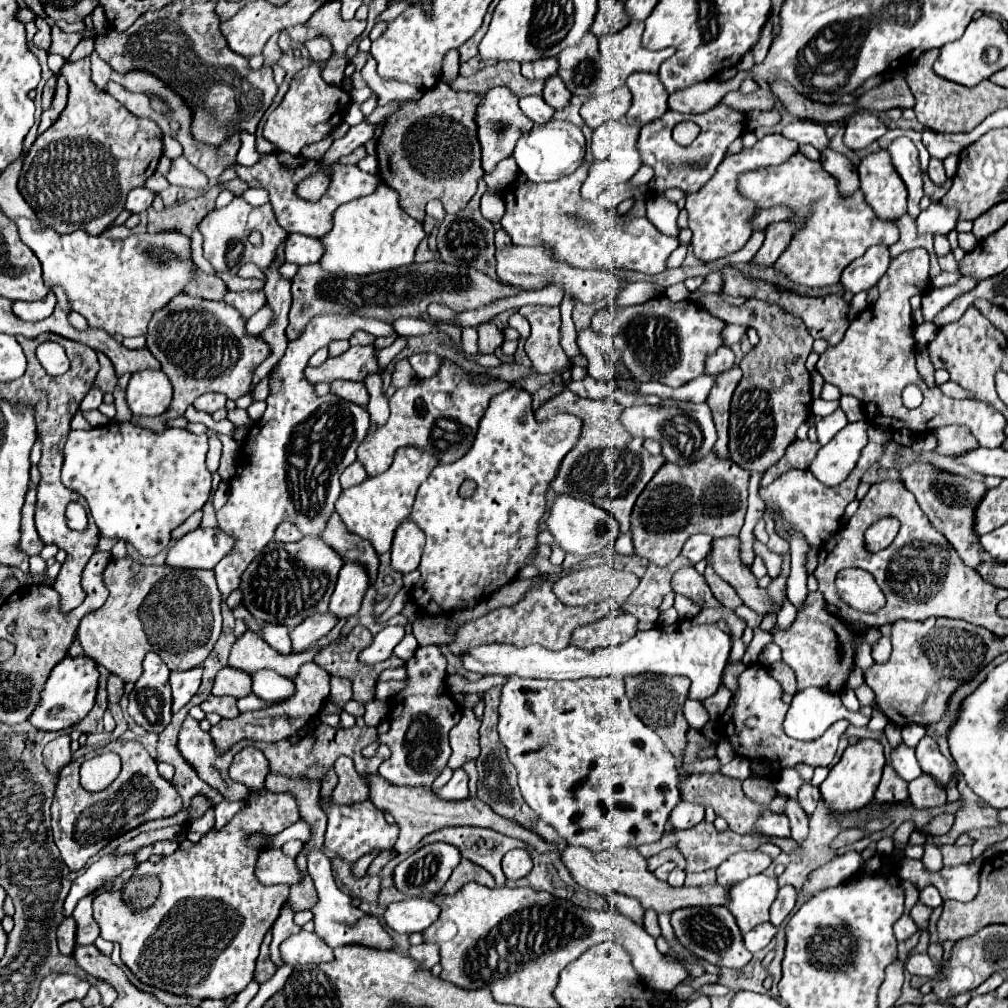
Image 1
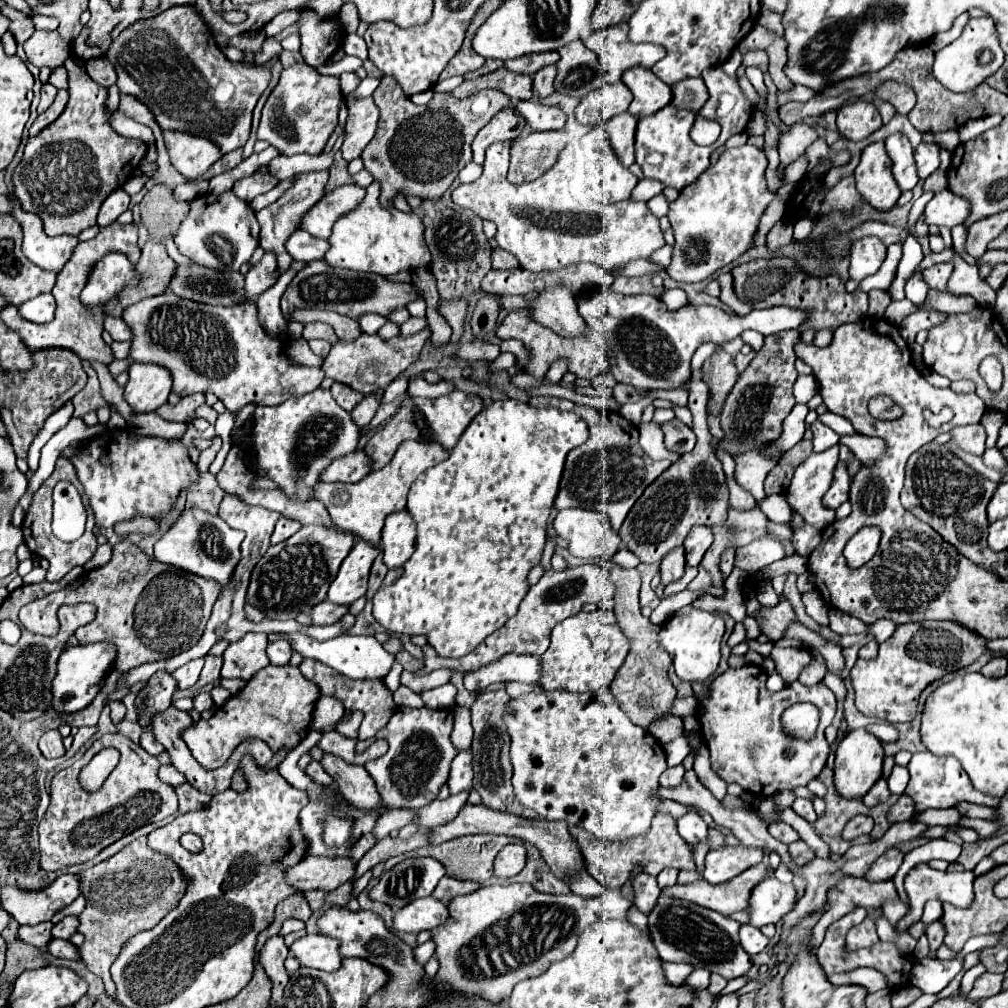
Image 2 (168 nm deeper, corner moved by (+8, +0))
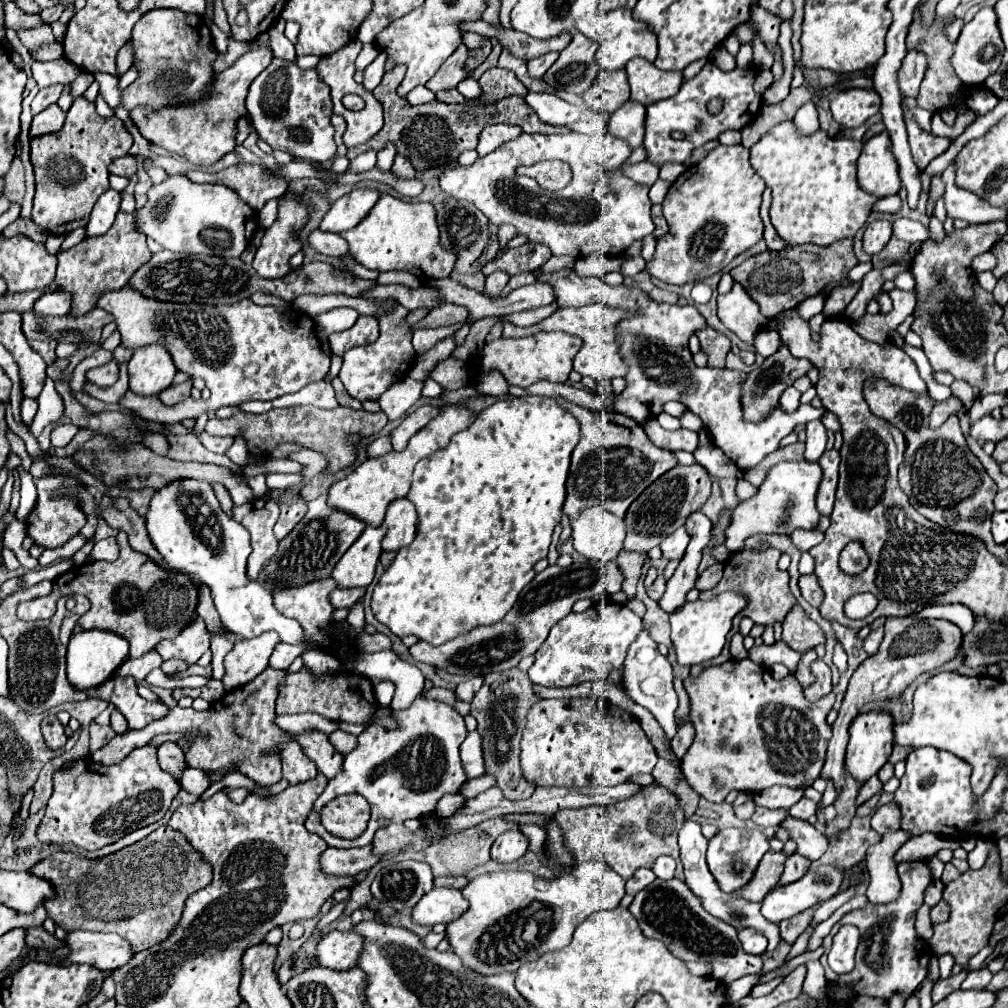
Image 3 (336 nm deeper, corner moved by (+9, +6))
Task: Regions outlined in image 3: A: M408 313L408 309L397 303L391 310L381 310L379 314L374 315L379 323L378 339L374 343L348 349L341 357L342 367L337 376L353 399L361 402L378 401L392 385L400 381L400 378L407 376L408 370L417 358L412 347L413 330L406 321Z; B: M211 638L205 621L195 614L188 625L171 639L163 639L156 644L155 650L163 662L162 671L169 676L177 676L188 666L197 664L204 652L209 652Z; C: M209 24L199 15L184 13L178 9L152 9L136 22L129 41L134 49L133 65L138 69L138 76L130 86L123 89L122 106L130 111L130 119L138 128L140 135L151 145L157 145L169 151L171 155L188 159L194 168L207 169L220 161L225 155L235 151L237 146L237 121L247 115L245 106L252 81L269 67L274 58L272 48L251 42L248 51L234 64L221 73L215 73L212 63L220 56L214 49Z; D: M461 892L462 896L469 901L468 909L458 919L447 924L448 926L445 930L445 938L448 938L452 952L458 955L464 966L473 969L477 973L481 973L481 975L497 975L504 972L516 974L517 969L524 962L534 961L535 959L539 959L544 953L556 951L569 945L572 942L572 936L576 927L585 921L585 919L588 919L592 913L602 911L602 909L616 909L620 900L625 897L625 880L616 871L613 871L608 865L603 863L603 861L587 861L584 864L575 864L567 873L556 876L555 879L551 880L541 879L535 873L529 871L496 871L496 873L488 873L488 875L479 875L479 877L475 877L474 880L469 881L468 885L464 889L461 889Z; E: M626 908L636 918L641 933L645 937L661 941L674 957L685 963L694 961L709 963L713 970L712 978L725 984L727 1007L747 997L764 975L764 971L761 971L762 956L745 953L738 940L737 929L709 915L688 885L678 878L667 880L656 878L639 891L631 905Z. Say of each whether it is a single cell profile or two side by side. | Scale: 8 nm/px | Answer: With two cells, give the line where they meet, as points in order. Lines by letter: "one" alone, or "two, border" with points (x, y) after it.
A: one
B: two, border (163, 660), (180, 658), (189, 665)
C: two, border (215, 74), (208, 82), (203, 95), (195, 99), (155, 109), (138, 104), (129, 110)
D: one
E: two, border (760, 971), (740, 976), (725, 984)

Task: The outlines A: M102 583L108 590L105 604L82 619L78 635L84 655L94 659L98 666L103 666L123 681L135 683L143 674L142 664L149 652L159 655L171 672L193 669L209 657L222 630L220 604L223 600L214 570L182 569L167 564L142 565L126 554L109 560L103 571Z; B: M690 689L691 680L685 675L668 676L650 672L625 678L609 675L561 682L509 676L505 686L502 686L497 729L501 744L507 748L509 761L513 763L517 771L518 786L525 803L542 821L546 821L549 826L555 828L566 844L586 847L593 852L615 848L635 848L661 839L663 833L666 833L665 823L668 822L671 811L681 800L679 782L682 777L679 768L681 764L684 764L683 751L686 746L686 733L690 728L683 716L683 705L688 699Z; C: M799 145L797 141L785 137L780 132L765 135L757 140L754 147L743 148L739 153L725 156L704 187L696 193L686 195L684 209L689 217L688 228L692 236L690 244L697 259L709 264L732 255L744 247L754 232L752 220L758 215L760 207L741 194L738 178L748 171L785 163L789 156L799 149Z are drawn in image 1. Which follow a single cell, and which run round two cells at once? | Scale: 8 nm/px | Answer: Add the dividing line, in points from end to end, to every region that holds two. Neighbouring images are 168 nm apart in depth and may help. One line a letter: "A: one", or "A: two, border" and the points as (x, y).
A: one
B: two, border (624, 678), (625, 693), (631, 709), (664, 742), (678, 768)
C: one

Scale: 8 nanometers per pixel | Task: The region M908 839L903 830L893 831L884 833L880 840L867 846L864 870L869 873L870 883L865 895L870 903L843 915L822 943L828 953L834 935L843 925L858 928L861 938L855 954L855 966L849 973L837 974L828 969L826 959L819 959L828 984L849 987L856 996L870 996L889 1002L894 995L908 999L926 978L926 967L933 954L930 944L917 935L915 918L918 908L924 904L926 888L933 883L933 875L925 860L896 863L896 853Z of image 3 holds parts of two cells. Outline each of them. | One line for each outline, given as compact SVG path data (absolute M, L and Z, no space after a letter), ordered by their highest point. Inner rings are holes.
M903 830L893 831L884 833L880 840L867 846L864 870L869 873L870 883L865 895L871 904L884 905L900 896L901 881L895 856L908 839Z
M925 860L897 863L897 872L901 881L900 896L898 896L898 898L884 905L873 905L869 903L865 907L862 907L862 909L854 909L850 911L850 913L846 913L846 915L843 915L843 917L832 926L830 934L825 937L822 946L826 949L826 953L828 953L830 945L833 944L834 935L838 933L843 925L853 925L858 928L861 934L855 954L855 966L849 973L837 974L831 972L831 969L828 969L826 959L819 959L822 967L824 967L824 975L826 975L825 978L828 984L836 983L840 986L842 985L842 987L849 987L854 991L856 996L870 996L889 1002L894 995L901 995L904 999L908 999L908 997L915 994L920 983L926 978L926 967L928 967L928 962L930 962L933 954L930 944L917 935L915 918L918 908L924 904L926 888L930 883L933 883L933 875Z

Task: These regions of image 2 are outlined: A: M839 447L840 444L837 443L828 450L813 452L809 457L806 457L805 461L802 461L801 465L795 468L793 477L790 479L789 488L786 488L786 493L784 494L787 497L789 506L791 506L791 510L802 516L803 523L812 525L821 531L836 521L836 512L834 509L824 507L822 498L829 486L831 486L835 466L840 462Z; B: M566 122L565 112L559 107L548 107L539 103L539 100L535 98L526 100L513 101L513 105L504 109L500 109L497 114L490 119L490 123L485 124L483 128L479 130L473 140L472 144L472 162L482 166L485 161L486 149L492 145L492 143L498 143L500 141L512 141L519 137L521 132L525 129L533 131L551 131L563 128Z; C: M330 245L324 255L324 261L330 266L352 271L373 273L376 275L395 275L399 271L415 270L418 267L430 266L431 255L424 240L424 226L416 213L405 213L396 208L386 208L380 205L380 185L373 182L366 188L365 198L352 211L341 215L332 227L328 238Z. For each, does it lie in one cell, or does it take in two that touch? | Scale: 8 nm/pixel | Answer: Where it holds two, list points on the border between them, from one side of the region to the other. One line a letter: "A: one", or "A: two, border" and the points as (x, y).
A: one
B: two, border (513, 105), (515, 111), (524, 120), (527, 128)
C: one

